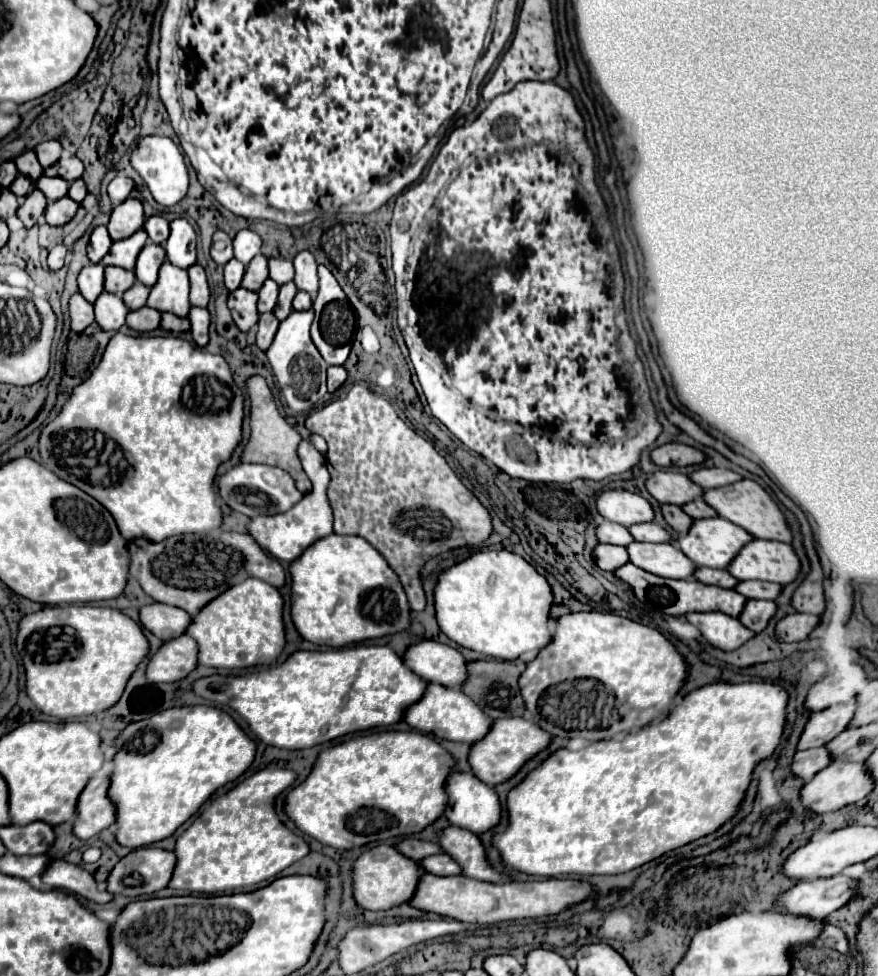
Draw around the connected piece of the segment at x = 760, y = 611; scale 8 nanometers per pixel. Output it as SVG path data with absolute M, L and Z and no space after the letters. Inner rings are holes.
M749 600L745 604L743 616L739 616L739 620L743 624L747 624L747 628L751 628L753 632L763 632L767 628L767 624L771 622L771 618L773 618L775 612L777 612L777 604L775 602Z

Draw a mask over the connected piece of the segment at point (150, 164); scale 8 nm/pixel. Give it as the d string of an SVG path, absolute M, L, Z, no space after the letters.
M163 136L141 138L139 146L129 156L131 156L131 164L143 176L145 184L149 186L153 198L159 204L175 206L187 196L187 190L189 190L189 168L187 168L183 150L171 138L163 138Z

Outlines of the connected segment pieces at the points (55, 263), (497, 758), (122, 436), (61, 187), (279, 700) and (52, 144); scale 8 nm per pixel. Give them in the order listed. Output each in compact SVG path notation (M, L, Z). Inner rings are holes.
M63 244L55 246L51 252L49 252L49 268L63 268L65 266L65 258L67 258L67 248Z
M529 718L497 720L497 722L493 722L491 732L479 744L473 744L471 754L469 754L469 764L473 768L473 774L481 782L485 782L489 786L497 786L497 784L511 780L533 756L543 752L549 744L551 744L551 734L543 732Z
M117 332L111 336L109 346L103 352L101 362L91 370L91 376L73 390L59 418L43 430L39 438L41 462L59 478L75 484L113 512L119 532L127 540L145 538L161 542L175 534L217 530L223 524L223 512L215 496L215 476L217 468L231 458L243 438L245 412L245 394L237 384L233 392L229 384L221 384L219 380L233 380L231 368L223 356L209 354L197 344L177 336L155 338L125 336ZM239 396L243 396L243 406L235 408ZM69 430L83 432L81 436L61 436ZM97 432L103 434L103 440L97 438Z
M43 176L43 180L39 180L37 188L41 188L47 196L47 200L59 200L63 196L67 196L69 192L69 182L63 178L47 178Z
M349 646L327 652L295 652L281 666L247 676L207 676L197 680L193 690L197 696L203 696L217 706L229 706L239 712L265 744L303 750L353 732L397 724L403 718L403 710L421 700L427 690L427 682L409 670L403 658L387 646Z
M49 140L49 142L39 144L35 148L35 154L37 154L39 162L43 164L43 168L49 168L49 166L53 166L61 158L61 150L63 150L63 146L57 140Z

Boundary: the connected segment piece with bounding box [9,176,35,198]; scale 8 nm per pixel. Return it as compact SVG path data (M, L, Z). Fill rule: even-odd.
M19 176L19 180L15 180L15 184L11 184L9 190L11 190L15 196L23 198L23 196L27 196L27 194L31 192L31 188L35 188L35 186L31 184L31 180L27 180L25 176Z

